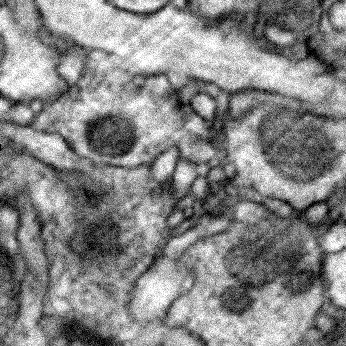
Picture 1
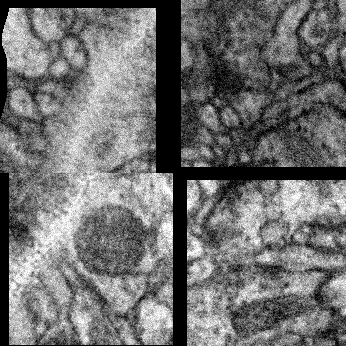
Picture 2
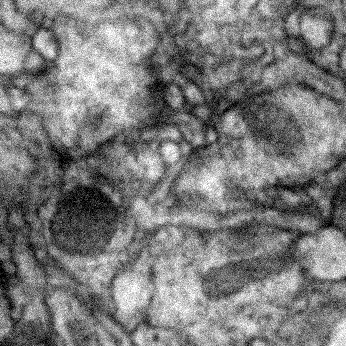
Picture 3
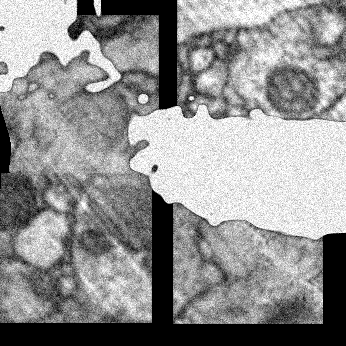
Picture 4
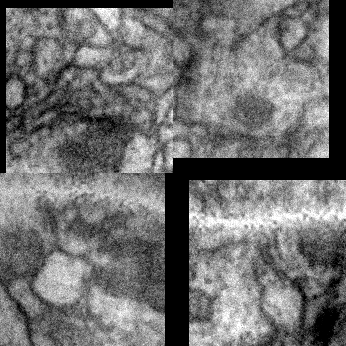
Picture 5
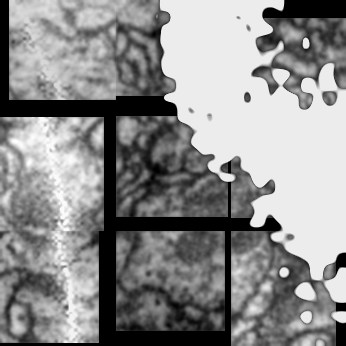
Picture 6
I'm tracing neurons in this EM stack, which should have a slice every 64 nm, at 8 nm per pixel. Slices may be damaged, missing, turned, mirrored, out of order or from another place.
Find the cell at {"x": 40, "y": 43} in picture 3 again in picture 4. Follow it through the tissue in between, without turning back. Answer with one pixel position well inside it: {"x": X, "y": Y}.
{"x": 330, "y": 25}

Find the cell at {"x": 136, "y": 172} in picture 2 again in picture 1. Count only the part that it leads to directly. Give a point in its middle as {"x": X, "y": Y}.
{"x": 128, "y": 214}

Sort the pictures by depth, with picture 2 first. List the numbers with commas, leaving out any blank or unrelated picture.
2, 3, 5, 6, 1, 4

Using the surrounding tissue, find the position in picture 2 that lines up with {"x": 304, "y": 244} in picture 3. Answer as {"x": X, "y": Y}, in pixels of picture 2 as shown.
{"x": 337, "y": 284}

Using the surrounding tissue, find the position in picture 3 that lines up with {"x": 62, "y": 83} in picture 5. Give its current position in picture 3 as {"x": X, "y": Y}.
{"x": 302, "y": 54}

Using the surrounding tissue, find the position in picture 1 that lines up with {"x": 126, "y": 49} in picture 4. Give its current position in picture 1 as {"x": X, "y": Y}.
{"x": 261, "y": 66}

